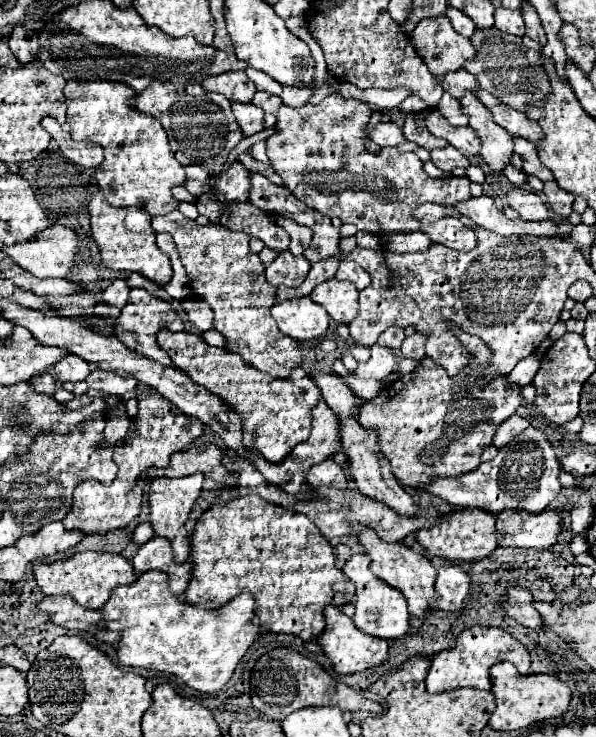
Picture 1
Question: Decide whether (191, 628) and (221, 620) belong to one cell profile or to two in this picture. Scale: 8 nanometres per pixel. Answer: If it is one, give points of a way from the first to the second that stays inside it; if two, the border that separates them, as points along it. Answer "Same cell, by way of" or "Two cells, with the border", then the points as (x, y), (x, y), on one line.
Same cell, by way of (205, 631)

